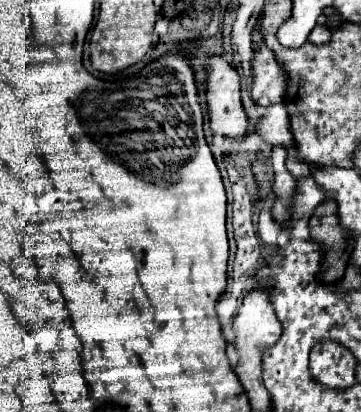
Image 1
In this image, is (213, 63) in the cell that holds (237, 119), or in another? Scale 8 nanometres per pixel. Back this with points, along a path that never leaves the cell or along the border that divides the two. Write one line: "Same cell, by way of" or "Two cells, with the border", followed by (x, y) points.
Same cell, by way of (222, 117)

